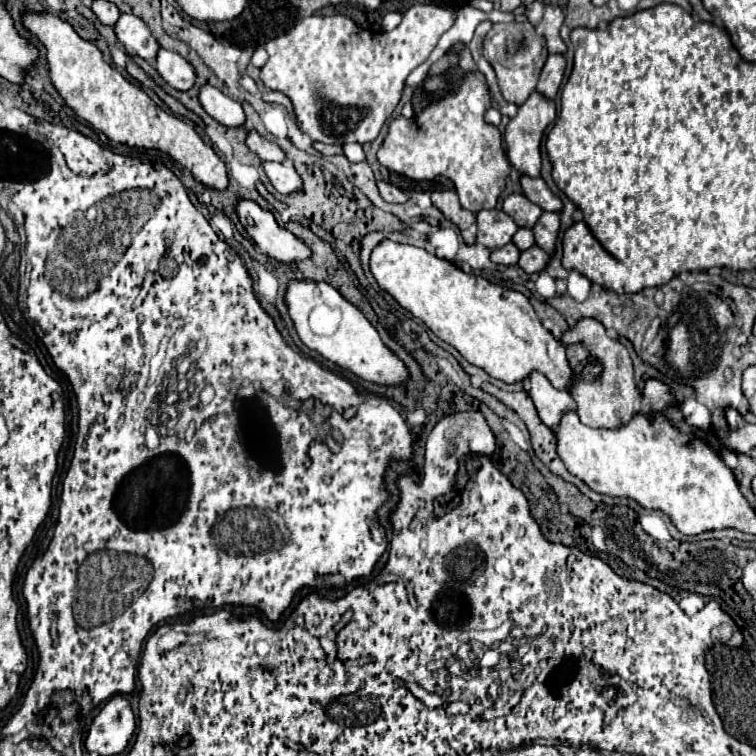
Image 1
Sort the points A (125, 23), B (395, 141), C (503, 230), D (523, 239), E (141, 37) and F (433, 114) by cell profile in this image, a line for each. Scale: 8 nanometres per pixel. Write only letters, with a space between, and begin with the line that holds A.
A E
B F
C
D

